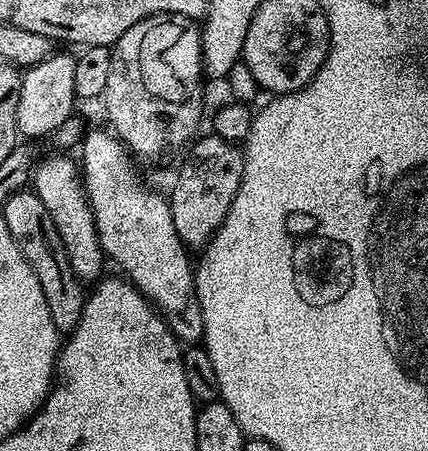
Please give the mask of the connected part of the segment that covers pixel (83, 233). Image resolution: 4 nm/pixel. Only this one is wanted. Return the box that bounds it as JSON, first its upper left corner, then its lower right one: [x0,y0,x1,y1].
[30,154,106,285]

